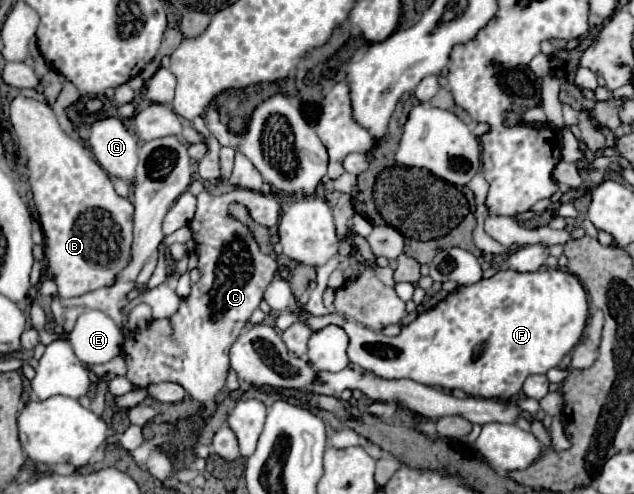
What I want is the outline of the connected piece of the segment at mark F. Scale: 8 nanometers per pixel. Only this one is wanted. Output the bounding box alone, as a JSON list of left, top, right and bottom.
[302,269,588,399]

